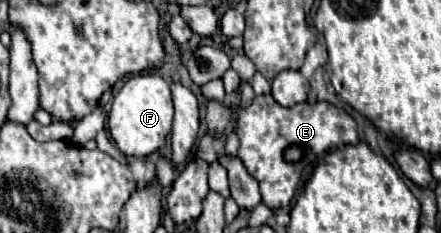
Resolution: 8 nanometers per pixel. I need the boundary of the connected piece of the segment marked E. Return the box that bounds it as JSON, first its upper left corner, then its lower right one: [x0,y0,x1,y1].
[235,94,361,208]

